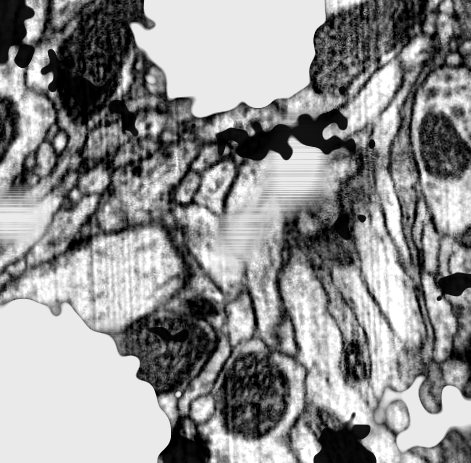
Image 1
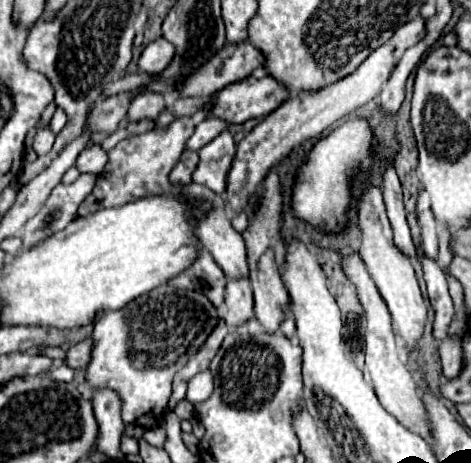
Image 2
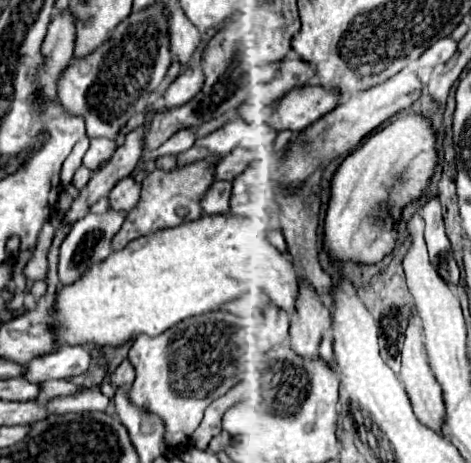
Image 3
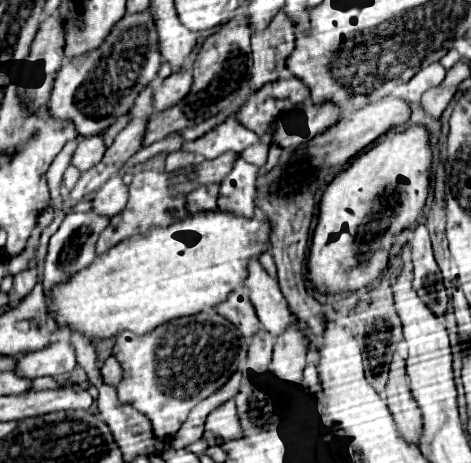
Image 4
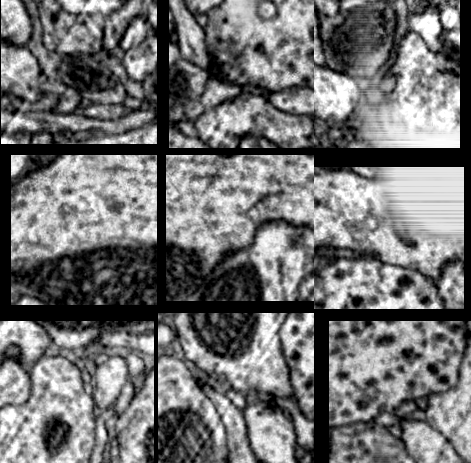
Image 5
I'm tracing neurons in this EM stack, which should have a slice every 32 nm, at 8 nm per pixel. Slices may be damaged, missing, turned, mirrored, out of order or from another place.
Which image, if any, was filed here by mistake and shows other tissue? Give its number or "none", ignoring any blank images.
5

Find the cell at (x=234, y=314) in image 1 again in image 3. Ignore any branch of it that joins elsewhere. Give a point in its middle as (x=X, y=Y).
(x=274, y=333)

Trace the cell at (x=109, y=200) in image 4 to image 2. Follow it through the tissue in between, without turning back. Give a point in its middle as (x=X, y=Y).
(x=94, y=160)

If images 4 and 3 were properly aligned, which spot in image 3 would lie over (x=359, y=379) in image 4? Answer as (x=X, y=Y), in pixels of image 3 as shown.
(x=376, y=358)

